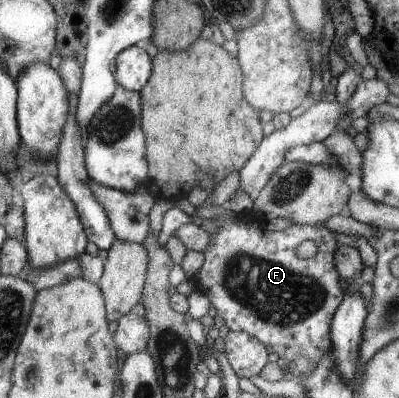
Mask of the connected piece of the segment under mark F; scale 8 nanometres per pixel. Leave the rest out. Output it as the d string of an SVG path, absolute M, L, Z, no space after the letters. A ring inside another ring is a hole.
M236 215L232 221L217 221L218 230L209 235L206 249L202 253L204 262L193 276L196 291L208 298L209 304L216 309L218 317L224 321L229 331L254 336L267 349L267 353L276 353L278 358L285 359L284 368L293 380L300 380L315 368L315 364L327 355L331 347L329 325L343 298L338 284L339 275L333 263L340 245L332 232L323 225L290 224L282 231L268 232L249 225ZM306 239L314 241L316 253L307 259L298 258L294 248Z

